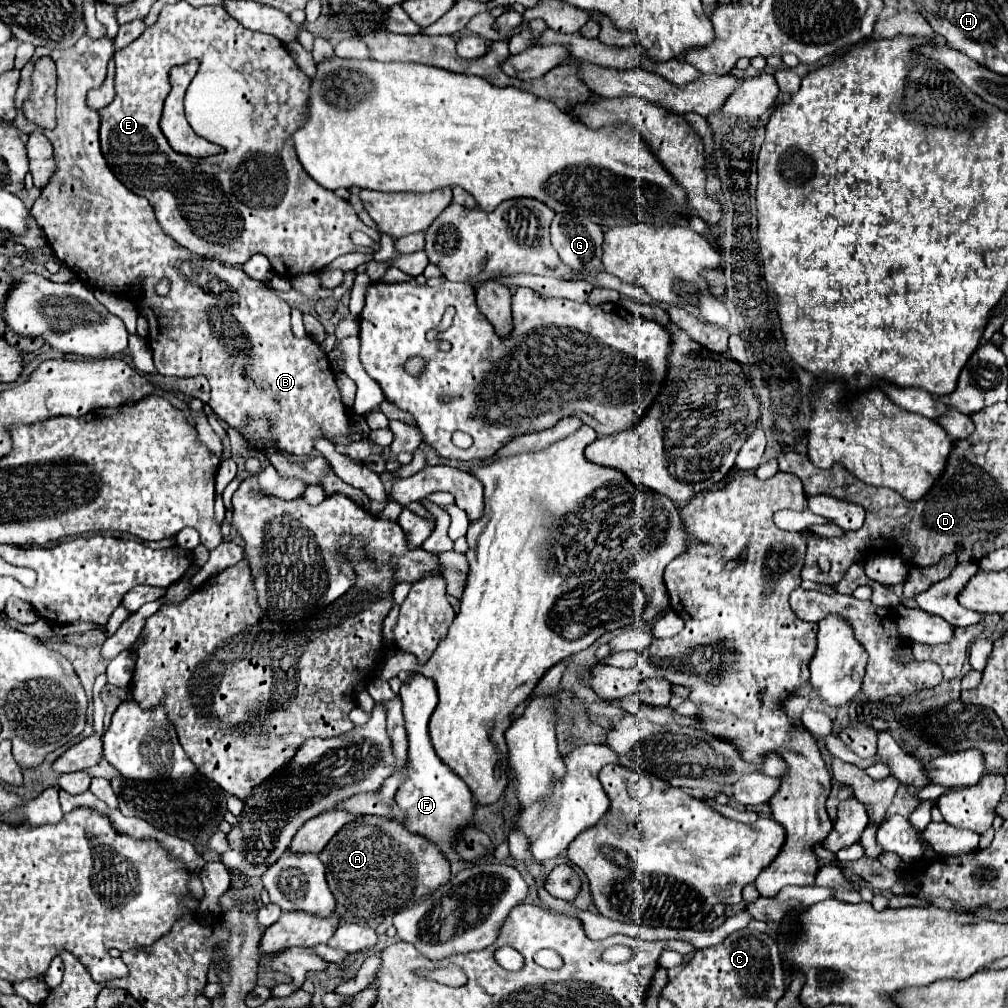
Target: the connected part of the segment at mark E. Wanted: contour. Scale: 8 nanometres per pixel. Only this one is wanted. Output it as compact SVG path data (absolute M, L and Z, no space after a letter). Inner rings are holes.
M177 1L173 5L165 5L159 13L159 19L147 27L143 31L143 35L139 39L135 39L133 43L129 43L127 47L123 49L117 49L115 55L115 99L103 107L99 113L101 113L101 151L103 151L103 157L107 163L111 163L111 171L115 173L115 177L127 187L131 189L133 193L145 197L151 207L155 209L155 215L157 215L157 221L159 225L163 227L163 231L173 237L179 245L187 247L189 251L193 251L195 255L201 255L201 257L207 257L207 259L217 259L225 265L243 265L251 255L255 253L261 253L261 255L267 255L271 267L275 273L279 275L285 275L285 279L293 279L295 275L301 275L301 273L315 273L315 271L321 271L323 267L327 267L333 259L345 255L345 253L373 253L371 247L359 247L359 245L353 245L351 241L351 233L353 231L363 231L367 233L373 241L379 241L379 233L371 227L367 227L359 217L357 213L353 211L353 207L349 205L349 201L345 199L339 199L333 191L327 191L323 187L319 187L301 167L301 163L297 161L297 155L295 155L295 149L293 149L293 143L291 143L291 135L295 129L299 129L303 125L303 115L305 115L305 103L307 103L307 95L309 95L309 77L297 67L297 63L291 59L291 55L287 53L285 45L273 37L273 35L265 35L265 33L259 33L259 31L251 31L251 29L245 29L237 19L233 19L223 7L191 7L187 1ZM191 59L197 59L199 61L199 73L195 75L195 79L191 81L189 85L189 121L191 121L191 127L197 135L209 139L211 143L217 143L225 149L223 155L213 155L213 157L203 157L203 159L197 159L197 157L191 157L191 155L181 155L177 151L173 151L173 147L169 145L169 141L165 139L161 127L159 127L159 121L161 121L161 111L163 111L163 101L167 97L167 93L171 91L171 83L169 83L169 71L177 65L185 65L189 63ZM199 165L205 167L207 173L201 173L199 171Z

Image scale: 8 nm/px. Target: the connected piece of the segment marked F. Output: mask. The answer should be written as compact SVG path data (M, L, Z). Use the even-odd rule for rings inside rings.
M413 675L401 685L399 697L403 701L403 717L405 717L405 731L407 731L407 741L409 741L409 771L405 783L397 789L395 801L397 807L403 811L405 819L401 821L407 831L425 837L427 841L435 843L443 857L447 861L455 859L455 849L453 845L457 843L457 837L463 829L473 825L473 815L475 815L475 799L467 783L451 771L449 765L445 765L431 743L429 737L429 717L437 707L437 691L435 683L431 679L425 679L423 675Z

